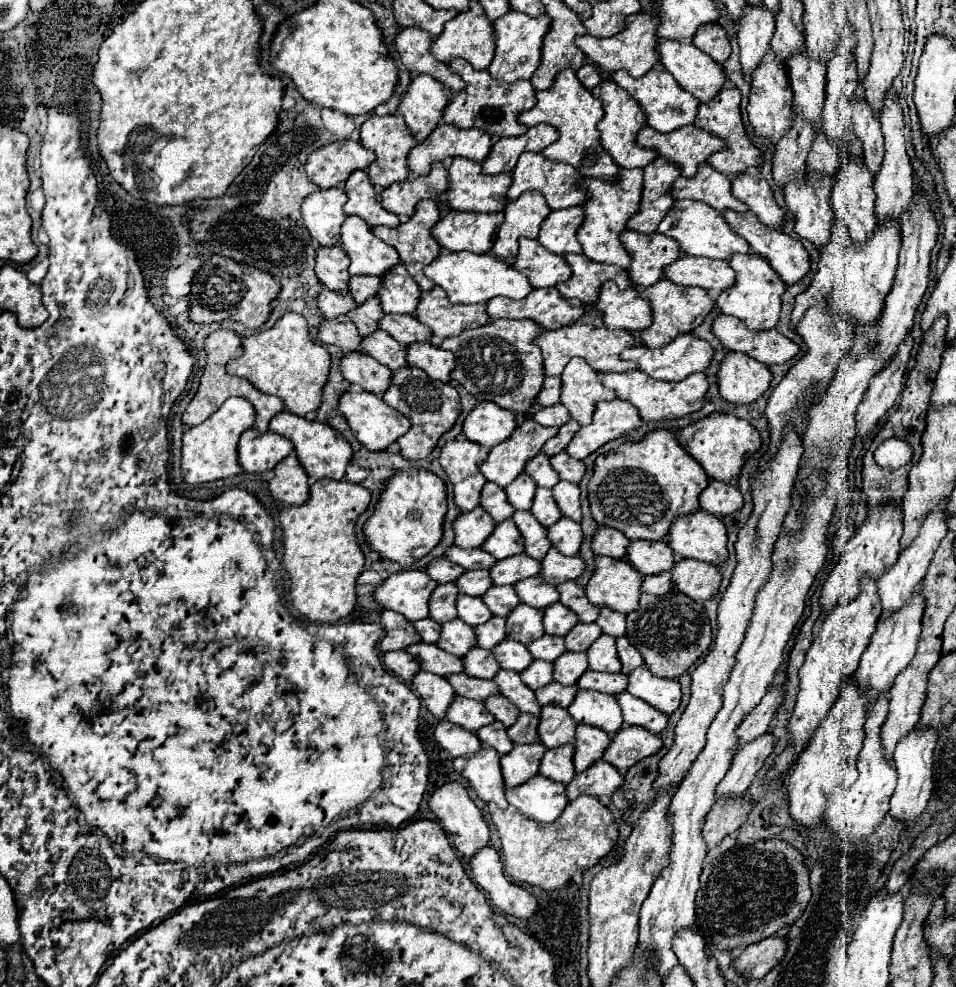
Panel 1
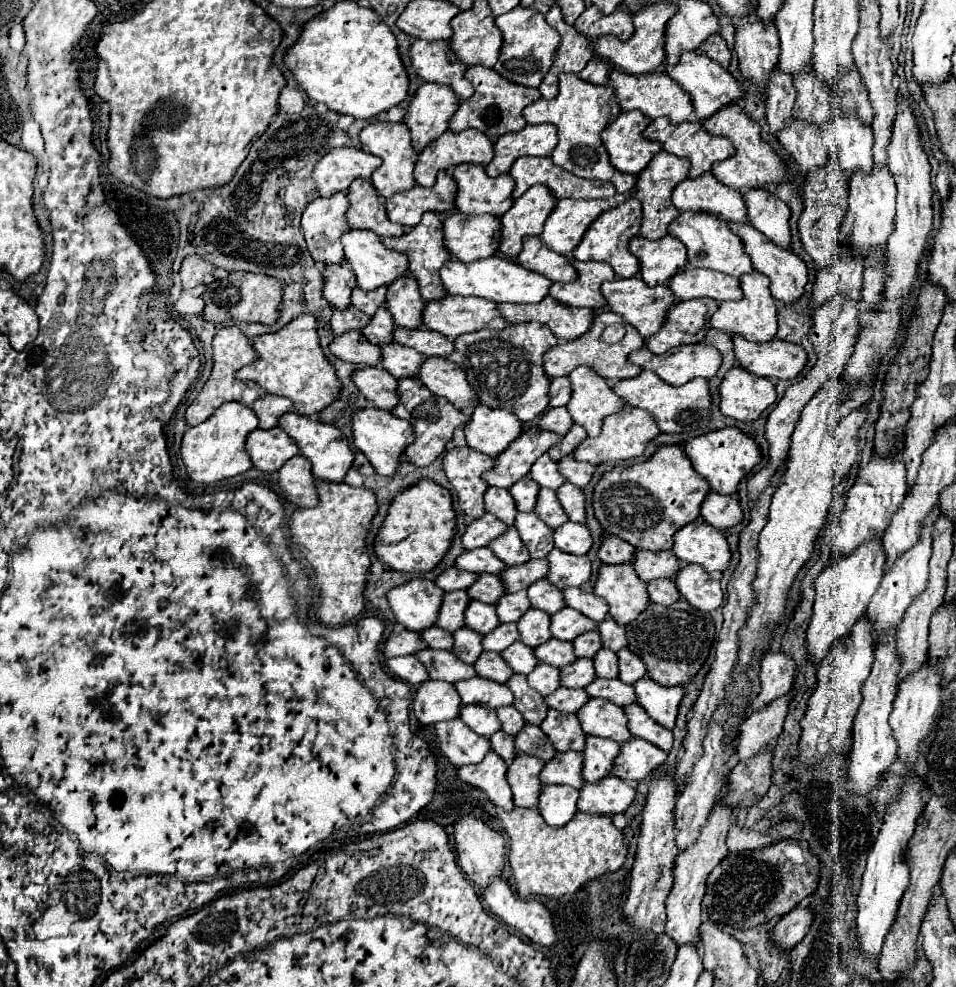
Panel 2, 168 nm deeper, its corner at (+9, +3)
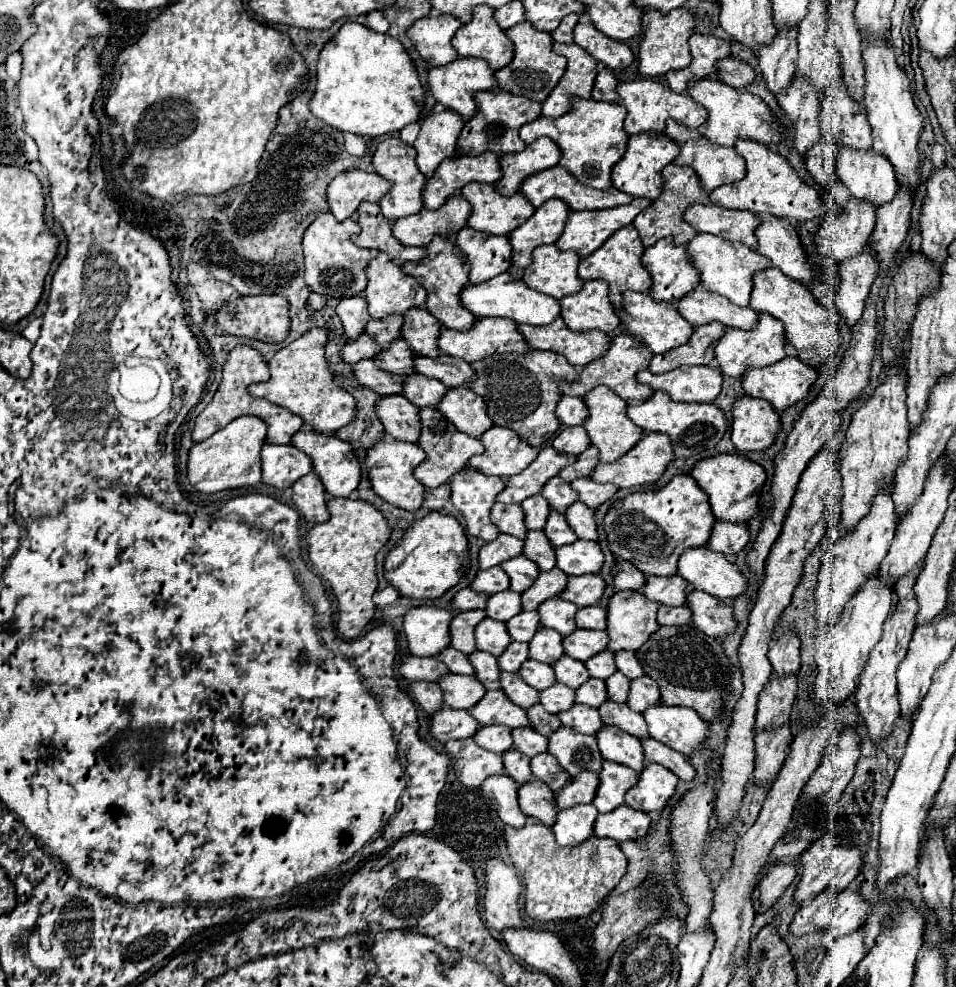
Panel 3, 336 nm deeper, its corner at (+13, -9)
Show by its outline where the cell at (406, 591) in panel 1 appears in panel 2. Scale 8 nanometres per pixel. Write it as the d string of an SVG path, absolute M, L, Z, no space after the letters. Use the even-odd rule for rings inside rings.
M411 580L393 588L387 598L397 622L407 630L421 632L437 624L443 594L445 592L429 580Z

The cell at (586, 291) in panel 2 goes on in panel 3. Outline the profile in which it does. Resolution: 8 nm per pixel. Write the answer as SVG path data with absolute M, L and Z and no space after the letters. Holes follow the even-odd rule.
M587 280L581 292L563 296L559 300L561 318L571 330L601 330L613 332L619 326L615 308L607 298L607 282Z

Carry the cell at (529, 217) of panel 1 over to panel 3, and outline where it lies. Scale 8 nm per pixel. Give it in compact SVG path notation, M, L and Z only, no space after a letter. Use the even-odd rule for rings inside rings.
M547 200L539 206L533 216L517 226L509 234L509 242L513 246L513 264L517 268L527 268L531 264L531 252L543 244L555 244L559 234L563 232L569 208L563 200Z

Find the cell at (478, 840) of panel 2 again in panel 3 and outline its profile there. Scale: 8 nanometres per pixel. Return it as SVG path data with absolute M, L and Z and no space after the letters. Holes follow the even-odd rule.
M499 858L485 860L485 894L483 894L483 910L485 922L493 930L503 928L523 928L525 922L519 914L519 894L521 882L513 866L505 864Z

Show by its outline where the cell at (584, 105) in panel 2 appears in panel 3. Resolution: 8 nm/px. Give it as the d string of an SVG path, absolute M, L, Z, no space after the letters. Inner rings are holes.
M571 98L571 110L559 118L539 116L537 120L523 124L519 134L525 144L531 144L539 136L549 136L561 150L559 166L569 170L581 184L607 190L611 188L611 166L621 158L627 146L627 134L623 130L627 110L617 102L597 102L585 98Z

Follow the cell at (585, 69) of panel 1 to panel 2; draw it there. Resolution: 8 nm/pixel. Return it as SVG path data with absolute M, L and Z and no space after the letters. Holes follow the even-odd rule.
M595 56L579 74L577 74L581 80L589 82L589 84L607 84L609 82L609 64L605 60L601 60L599 56Z

